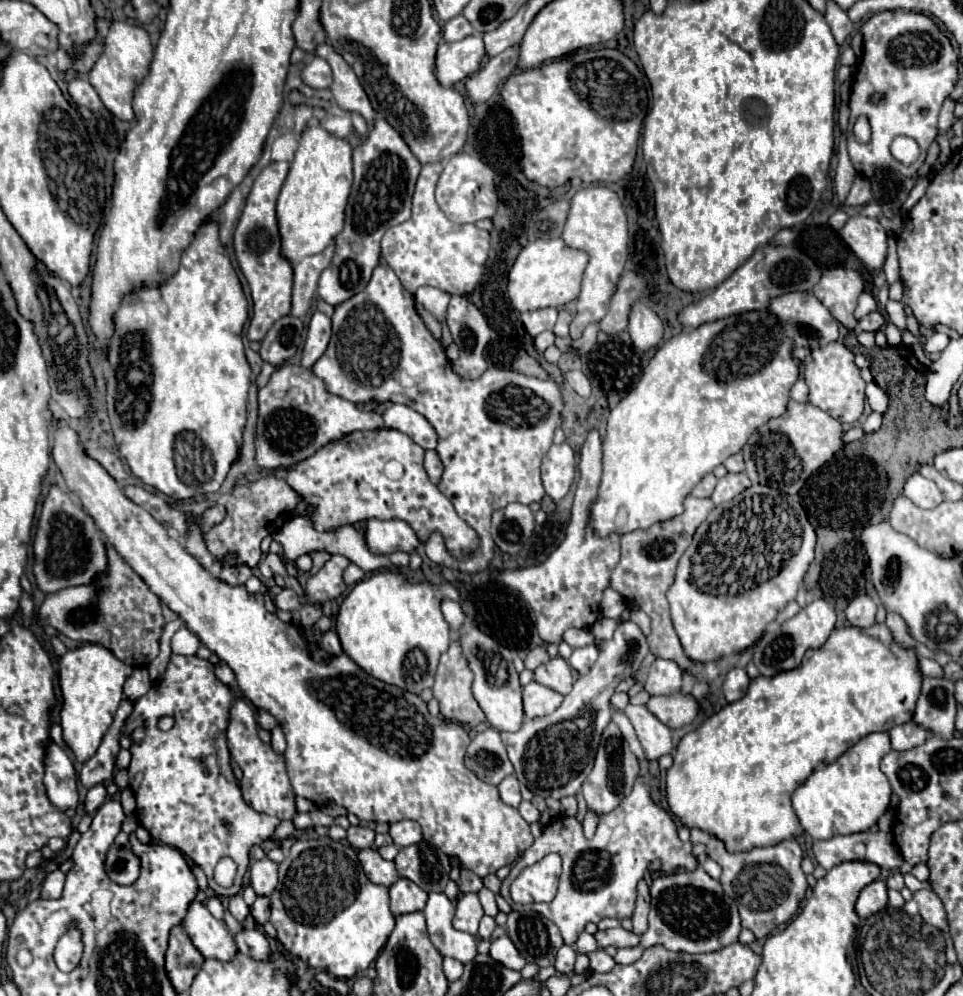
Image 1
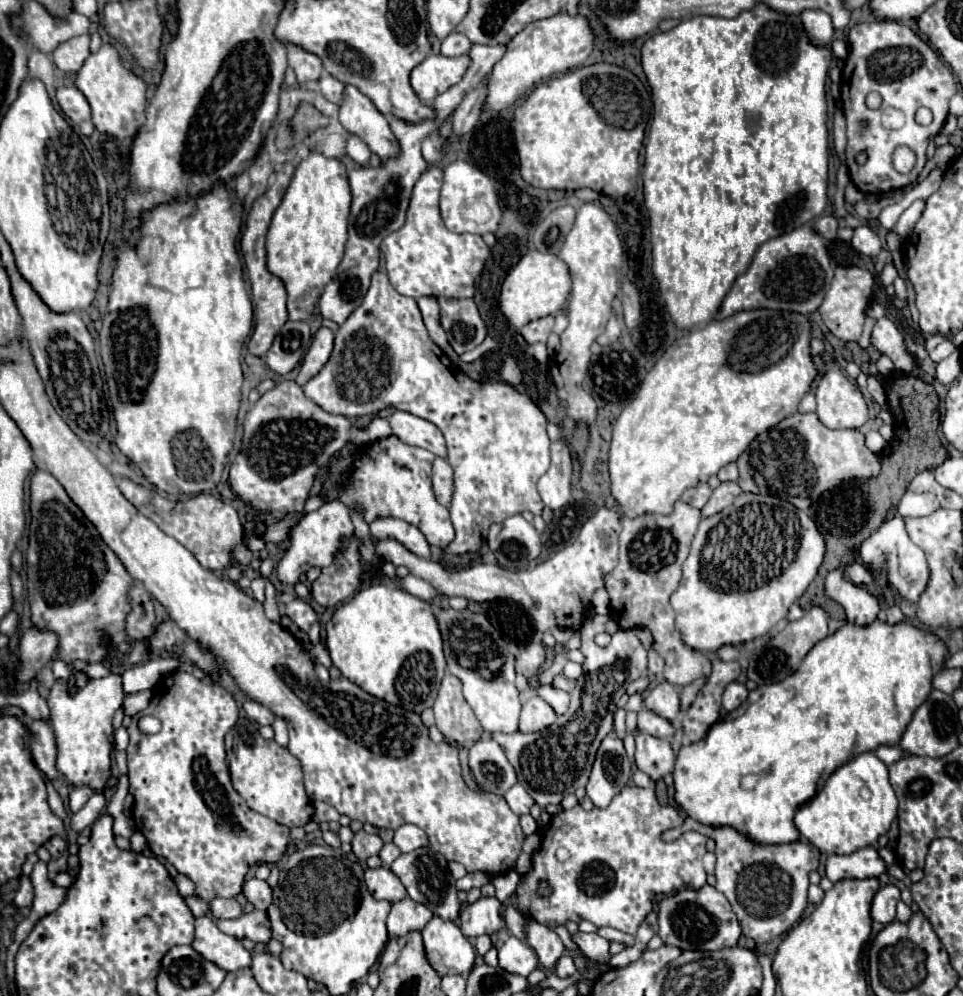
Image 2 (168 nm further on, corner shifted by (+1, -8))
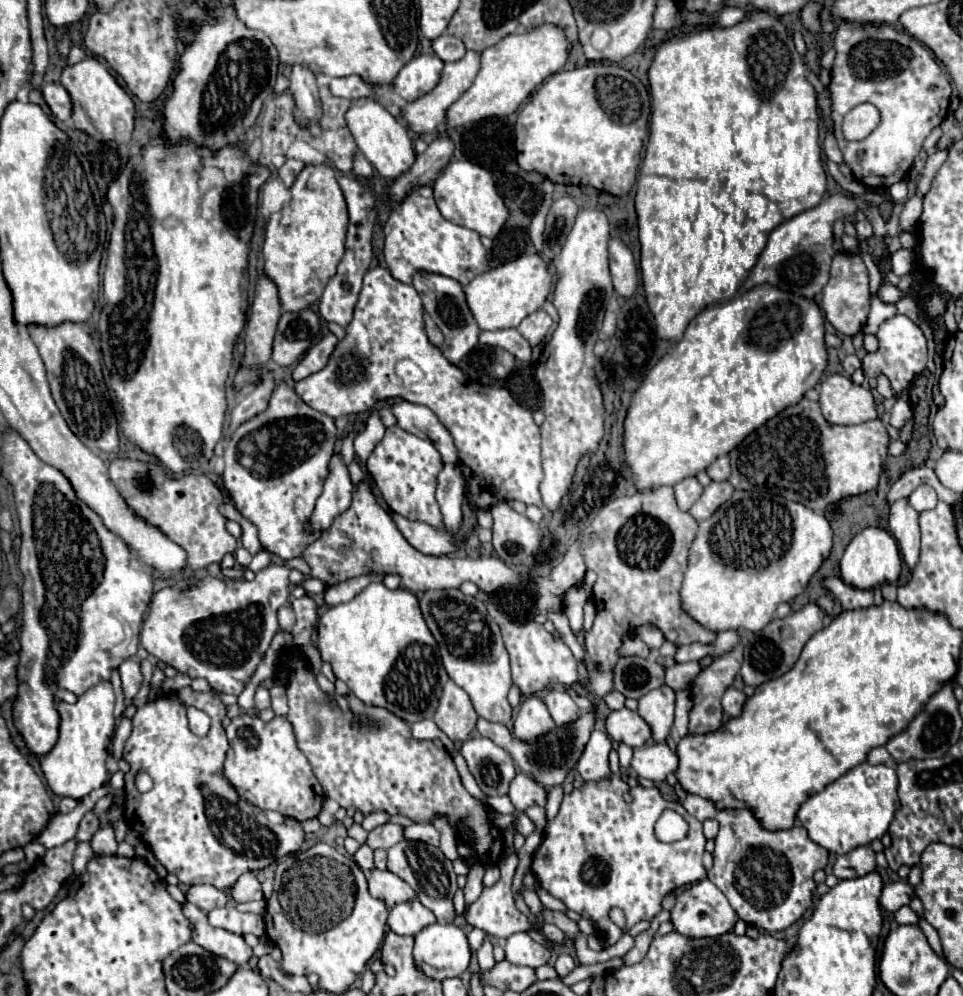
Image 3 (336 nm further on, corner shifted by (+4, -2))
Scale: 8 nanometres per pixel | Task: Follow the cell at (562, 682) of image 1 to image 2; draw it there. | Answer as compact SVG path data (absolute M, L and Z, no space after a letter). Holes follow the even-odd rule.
M545 684L545 686L539 686L537 694L557 712L557 714L565 714L565 710L569 708L569 692L565 690L559 690L551 684Z

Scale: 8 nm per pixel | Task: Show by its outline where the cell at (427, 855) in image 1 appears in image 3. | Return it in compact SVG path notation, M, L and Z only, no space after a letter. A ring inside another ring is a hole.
M400 840L388 850L388 870L412 886L412 890L418 894L418 900L436 914L440 924L454 922L456 914L452 908L452 896L458 884L456 884L456 874L452 870L452 862L442 854L440 848L414 840Z

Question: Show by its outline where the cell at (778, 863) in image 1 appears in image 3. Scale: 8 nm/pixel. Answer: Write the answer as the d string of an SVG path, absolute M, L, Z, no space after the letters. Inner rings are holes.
M688 794L682 806L698 820L714 818L720 822L714 866L708 878L726 894L730 906L744 922L764 932L778 932L798 922L816 904L816 882L812 876L816 870L826 868L830 852L812 842L806 828L792 826L790 830L770 832L762 828L750 808L718 810L712 800L696 794Z

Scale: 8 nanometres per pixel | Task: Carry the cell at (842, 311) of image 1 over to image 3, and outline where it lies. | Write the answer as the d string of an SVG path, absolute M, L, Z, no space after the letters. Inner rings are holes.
M836 254L832 260L832 270L830 270L830 280L822 290L822 304L820 308L824 310L826 320L846 336L854 336L856 332L862 330L868 318L870 310L870 290L868 290L868 270L862 262L860 256L856 254Z

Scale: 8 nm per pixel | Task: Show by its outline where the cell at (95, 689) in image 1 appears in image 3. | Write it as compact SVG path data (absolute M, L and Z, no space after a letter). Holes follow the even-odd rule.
M100 682L98 686L82 694L76 704L60 702L58 712L62 718L60 738L56 746L46 756L42 756L40 766L50 790L56 796L68 796L68 798L80 800L82 796L90 794L94 788L100 788L108 782L106 756L108 756L108 748L116 728L112 684Z

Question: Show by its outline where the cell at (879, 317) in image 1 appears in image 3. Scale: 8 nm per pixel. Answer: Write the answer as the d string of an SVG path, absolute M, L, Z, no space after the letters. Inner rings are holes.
M898 314L898 316L890 318L890 320L886 320L880 326L880 330L876 332L876 338L880 342L878 350L866 354L864 360L862 360L864 376L876 378L876 376L884 374L890 380L894 396L902 396L910 388L912 380L926 368L926 360L928 360L926 336L924 336L924 332L908 316Z

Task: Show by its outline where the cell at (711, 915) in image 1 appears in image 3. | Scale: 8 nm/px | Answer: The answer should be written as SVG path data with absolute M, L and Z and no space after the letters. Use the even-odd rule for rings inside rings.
M702 880L690 886L688 890L680 892L676 898L676 906L672 908L672 924L676 932L688 936L688 938L706 938L706 936L720 936L724 932L730 932L736 924L738 916L732 910L728 898L710 882Z

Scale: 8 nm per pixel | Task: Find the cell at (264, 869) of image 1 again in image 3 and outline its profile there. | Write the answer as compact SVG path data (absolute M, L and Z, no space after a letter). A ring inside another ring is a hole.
M252 872L242 874L238 878L238 882L232 886L232 898L238 904L250 902L250 900L262 900L264 894L262 894L262 888L260 888L260 882L258 882L256 874L252 874Z

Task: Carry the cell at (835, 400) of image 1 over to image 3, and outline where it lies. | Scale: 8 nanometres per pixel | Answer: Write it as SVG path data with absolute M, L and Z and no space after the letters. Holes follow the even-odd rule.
M832 374L820 384L820 408L832 424L864 424L876 418L872 392L842 374Z

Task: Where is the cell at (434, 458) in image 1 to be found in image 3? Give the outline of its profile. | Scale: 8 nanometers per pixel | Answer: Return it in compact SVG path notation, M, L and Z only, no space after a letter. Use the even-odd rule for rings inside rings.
M444 464L438 474L436 500L440 504L446 528L456 534L462 526L462 500L464 500L464 476L458 464Z

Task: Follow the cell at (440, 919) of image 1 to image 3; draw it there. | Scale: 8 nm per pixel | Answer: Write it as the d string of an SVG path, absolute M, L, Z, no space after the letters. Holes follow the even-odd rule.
M432 924L416 934L416 966L432 980L460 976L470 964L466 934L454 924Z

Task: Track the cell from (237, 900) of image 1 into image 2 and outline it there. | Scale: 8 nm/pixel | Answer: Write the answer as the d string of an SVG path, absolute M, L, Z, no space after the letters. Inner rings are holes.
M215 898L211 904L211 914L215 918L229 918L229 920L235 920L243 914L239 902L235 898Z

